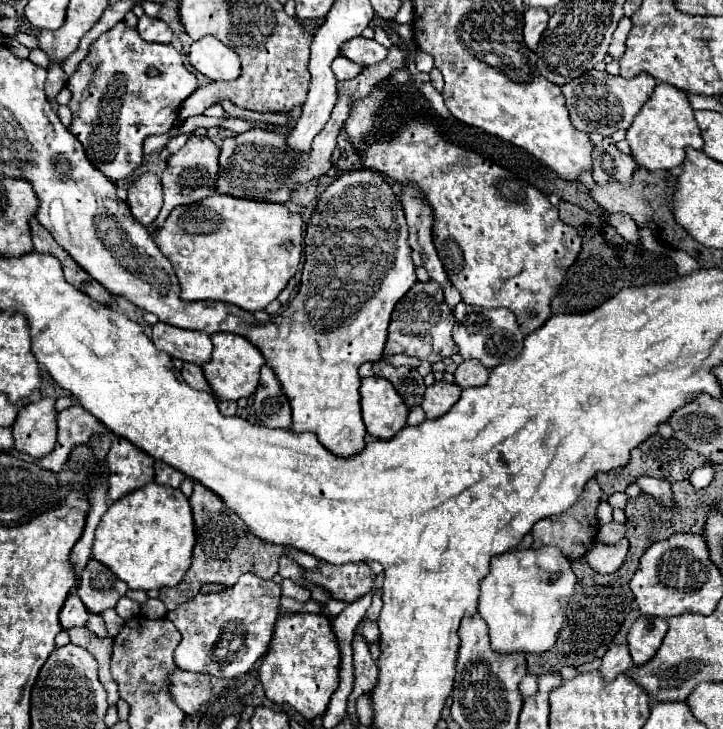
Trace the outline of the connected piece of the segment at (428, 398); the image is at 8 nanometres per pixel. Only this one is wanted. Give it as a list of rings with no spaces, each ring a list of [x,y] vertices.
[[[436,382],[430,388],[426,388],[422,408],[426,412],[426,418],[440,418],[444,416],[460,398],[462,388],[458,384],[448,382]]]

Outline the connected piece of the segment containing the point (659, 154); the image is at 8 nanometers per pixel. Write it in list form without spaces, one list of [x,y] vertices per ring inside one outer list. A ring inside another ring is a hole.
[[[664,82],[656,86],[650,100],[640,108],[638,116],[628,128],[626,140],[630,142],[634,162],[646,170],[670,170],[674,166],[680,166],[684,162],[686,146],[692,146],[696,150],[702,150],[704,146],[688,96],[682,90]]]

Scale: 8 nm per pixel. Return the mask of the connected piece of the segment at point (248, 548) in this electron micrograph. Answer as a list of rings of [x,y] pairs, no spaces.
[[[194,484],[194,492],[190,496],[190,504],[194,510],[194,522],[196,522],[196,546],[192,554],[192,566],[188,568],[182,584],[178,588],[162,588],[160,590],[160,600],[164,602],[166,610],[174,610],[186,600],[194,598],[204,584],[224,584],[224,586],[234,586],[238,582],[238,576],[242,572],[252,572],[260,578],[272,578],[278,574],[278,562],[284,552],[284,546],[276,544],[266,544],[254,536],[250,536],[248,528],[242,524],[234,512],[226,510],[222,500],[218,500],[206,486]]]

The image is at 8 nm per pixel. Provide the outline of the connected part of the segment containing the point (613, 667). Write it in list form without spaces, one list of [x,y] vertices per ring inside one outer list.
[[[618,646],[618,648],[610,648],[610,652],[606,652],[598,672],[606,682],[610,682],[618,674],[626,672],[630,666],[632,666],[632,660],[628,660],[628,646]]]

